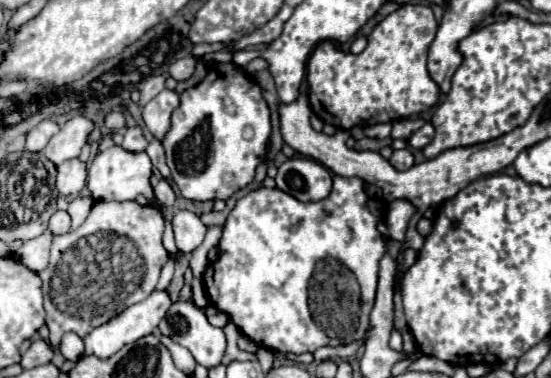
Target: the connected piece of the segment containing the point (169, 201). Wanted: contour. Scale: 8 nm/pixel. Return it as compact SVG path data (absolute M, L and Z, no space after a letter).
M160 179L160 183L154 187L154 197L156 197L156 201L158 201L162 207L172 207L176 195L174 195L172 187L170 187L164 179Z

